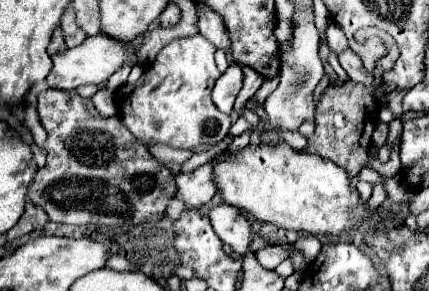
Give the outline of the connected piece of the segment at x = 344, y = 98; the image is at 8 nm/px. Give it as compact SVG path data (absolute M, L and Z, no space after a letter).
M343 82L339 86L329 86L315 108L315 122L317 128L313 136L307 140L307 148L303 152L317 154L329 158L337 166L343 166L349 178L359 174L363 168L369 166L369 148L371 136L377 124L379 104L375 102L375 86L359 86L351 82Z

